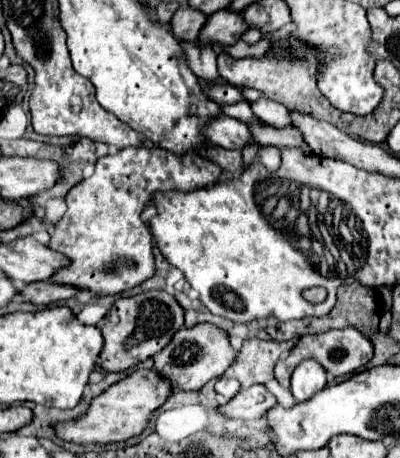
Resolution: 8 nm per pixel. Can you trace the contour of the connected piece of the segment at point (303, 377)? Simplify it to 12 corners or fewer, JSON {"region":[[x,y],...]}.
{"region":[[302,361],[292,373],[296,403],[308,401],[326,387],[318,361]]}

